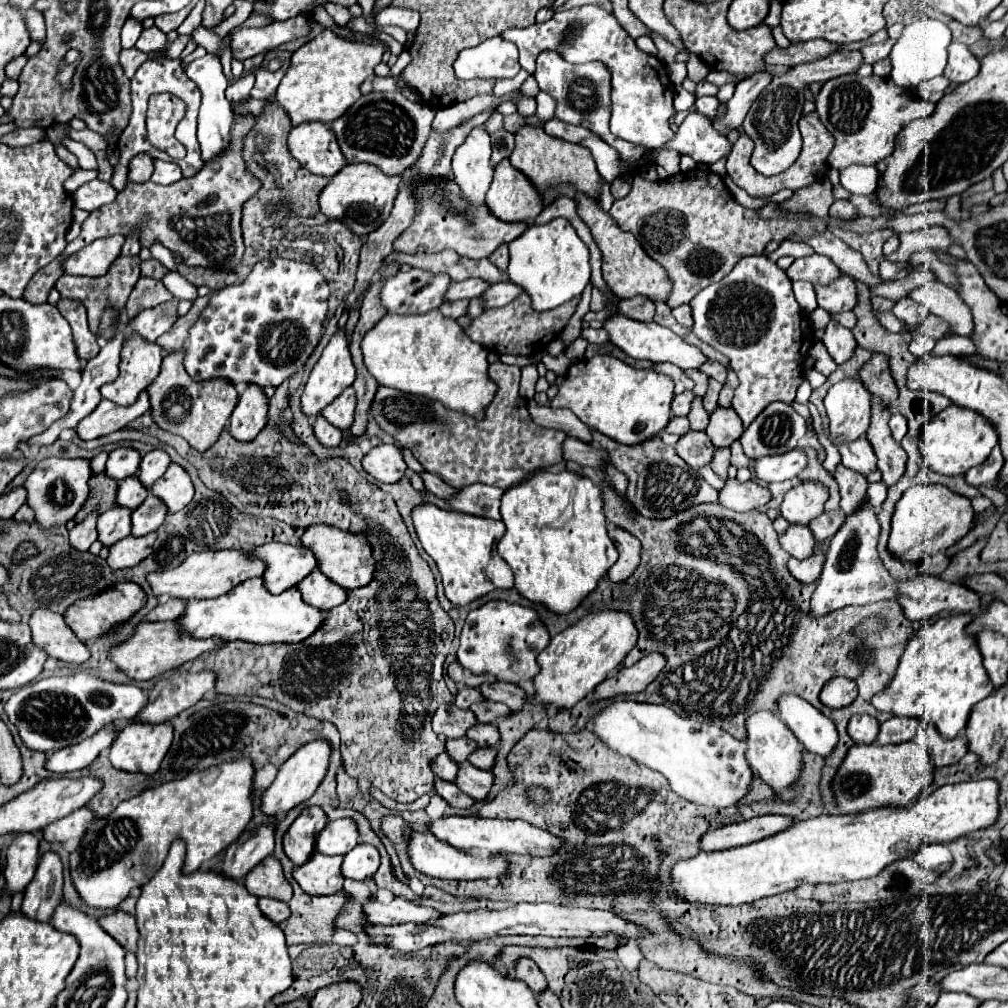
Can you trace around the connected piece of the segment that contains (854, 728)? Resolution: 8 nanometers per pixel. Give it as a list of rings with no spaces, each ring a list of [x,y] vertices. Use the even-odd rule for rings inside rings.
[[[855,715],[849,721],[849,735],[855,743],[875,743],[879,733],[879,723],[871,715]]]

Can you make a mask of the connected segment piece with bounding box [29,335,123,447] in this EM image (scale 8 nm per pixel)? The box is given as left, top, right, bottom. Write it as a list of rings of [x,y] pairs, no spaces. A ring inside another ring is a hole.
[[[115,335],[107,345],[103,345],[103,347],[101,347],[99,355],[90,359],[84,368],[85,370],[82,373],[81,384],[73,392],[74,395],[69,413],[67,413],[65,417],[61,417],[61,419],[57,421],[57,425],[51,425],[45,433],[41,433],[41,441],[29,441],[29,445],[41,445],[41,447],[43,447],[43,445],[51,445],[51,443],[55,443],[55,441],[57,441],[57,437],[59,437],[59,433],[61,433],[63,429],[75,429],[75,427],[77,427],[77,423],[79,423],[83,417],[87,417],[87,415],[89,415],[89,413],[99,405],[99,401],[103,399],[103,397],[101,397],[101,393],[99,393],[101,385],[105,385],[105,383],[113,383],[113,381],[117,379],[117,375],[119,375],[121,349],[123,349],[123,335]]]

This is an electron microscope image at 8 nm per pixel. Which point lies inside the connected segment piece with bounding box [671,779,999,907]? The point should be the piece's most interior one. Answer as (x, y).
(830, 848)

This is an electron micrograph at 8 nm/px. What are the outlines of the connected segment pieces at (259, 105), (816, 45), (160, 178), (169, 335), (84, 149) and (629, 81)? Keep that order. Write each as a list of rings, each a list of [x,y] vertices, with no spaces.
[[[250,98],[249,100],[250,101],[246,101],[242,106],[239,106],[238,103],[232,104],[232,110],[239,107],[242,114],[252,113],[255,116],[261,115],[265,102],[253,98]]]
[[[813,39],[807,43],[797,43],[797,45],[789,45],[785,49],[775,49],[767,53],[767,59],[763,59],[765,65],[799,65],[799,63],[811,63],[817,59],[823,59],[831,53],[835,53],[839,49],[839,45],[823,41],[823,39]]]
[[[155,159],[155,171],[153,171],[153,177],[151,177],[153,183],[159,183],[159,185],[171,185],[171,183],[179,181],[181,177],[183,177],[183,175],[181,175],[177,163],[167,163],[167,161]]]
[[[199,297],[199,299],[193,303],[191,311],[189,311],[185,317],[177,319],[177,321],[175,321],[175,327],[171,327],[171,331],[167,331],[165,335],[161,335],[161,337],[155,341],[155,343],[159,343],[159,347],[163,349],[163,353],[173,353],[173,351],[179,351],[179,349],[183,347],[183,341],[187,339],[189,327],[195,323],[195,319],[199,317],[199,313],[201,313],[205,307],[207,307],[207,297]]]
[[[69,137],[61,139],[61,145],[67,147],[71,153],[75,153],[75,157],[79,159],[79,167],[81,169],[97,169],[97,159],[95,159],[93,151],[87,145],[83,145],[79,141],[73,141]]]
[[[583,5],[569,11],[555,11],[555,15],[545,23],[535,23],[525,29],[507,29],[501,37],[517,45],[519,63],[529,75],[535,71],[537,55],[547,49],[557,51],[569,63],[601,61],[611,73],[613,87],[611,133],[649,149],[659,149],[667,141],[671,141],[673,131],[669,127],[669,117],[675,115],[675,89],[667,77],[665,65],[657,57],[639,51],[635,41],[623,31],[619,21],[599,5]]]

